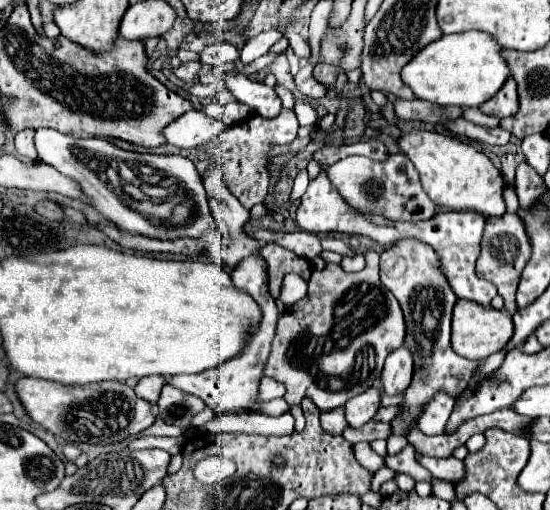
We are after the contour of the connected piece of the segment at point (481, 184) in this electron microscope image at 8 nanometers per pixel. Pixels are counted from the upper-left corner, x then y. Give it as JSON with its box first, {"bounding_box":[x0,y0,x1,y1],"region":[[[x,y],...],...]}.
{"bounding_box":[396,130,506,216],"region":[[[410,130],[396,140],[402,154],[406,154],[420,174],[426,194],[442,208],[476,210],[486,216],[502,216],[506,212],[502,200],[502,176],[492,160],[474,146],[460,142],[456,136]]]}

